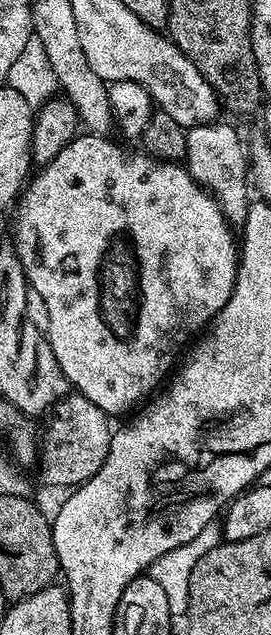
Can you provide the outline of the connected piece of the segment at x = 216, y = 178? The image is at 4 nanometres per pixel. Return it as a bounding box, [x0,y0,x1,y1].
[184,124,252,227]

